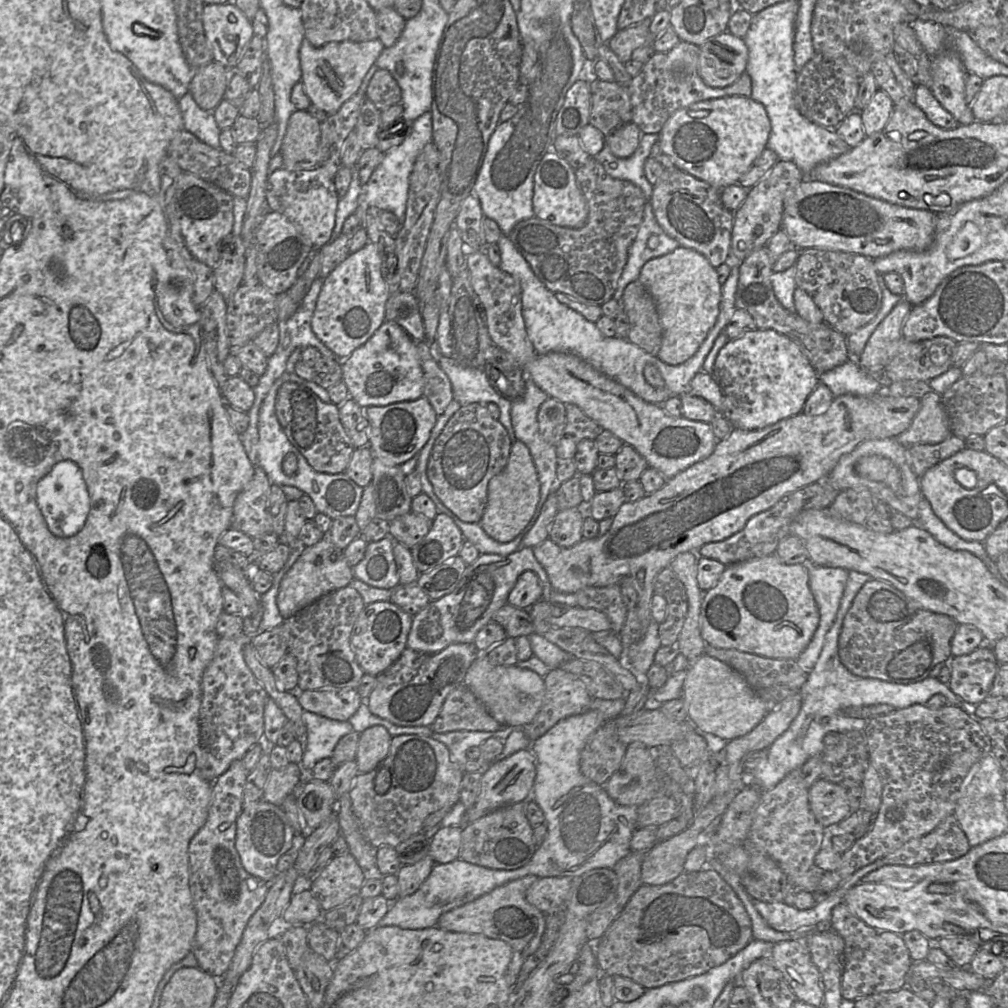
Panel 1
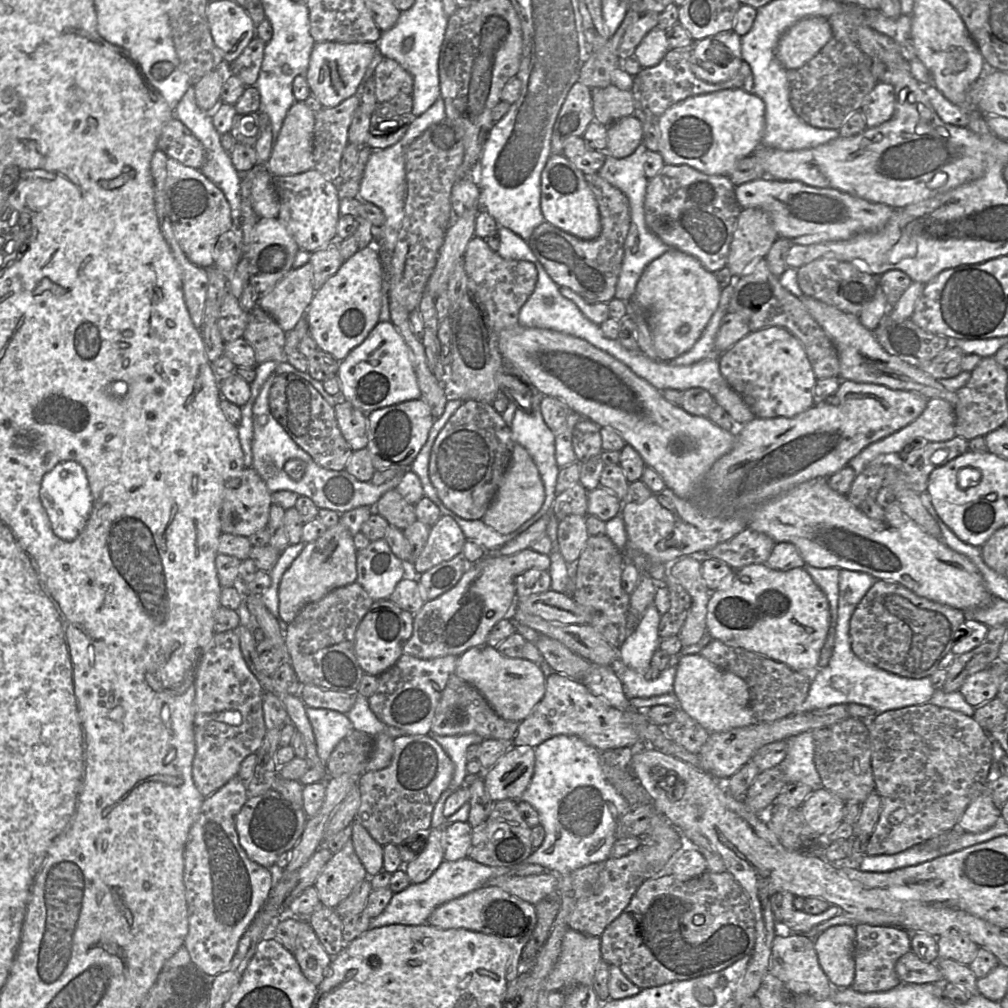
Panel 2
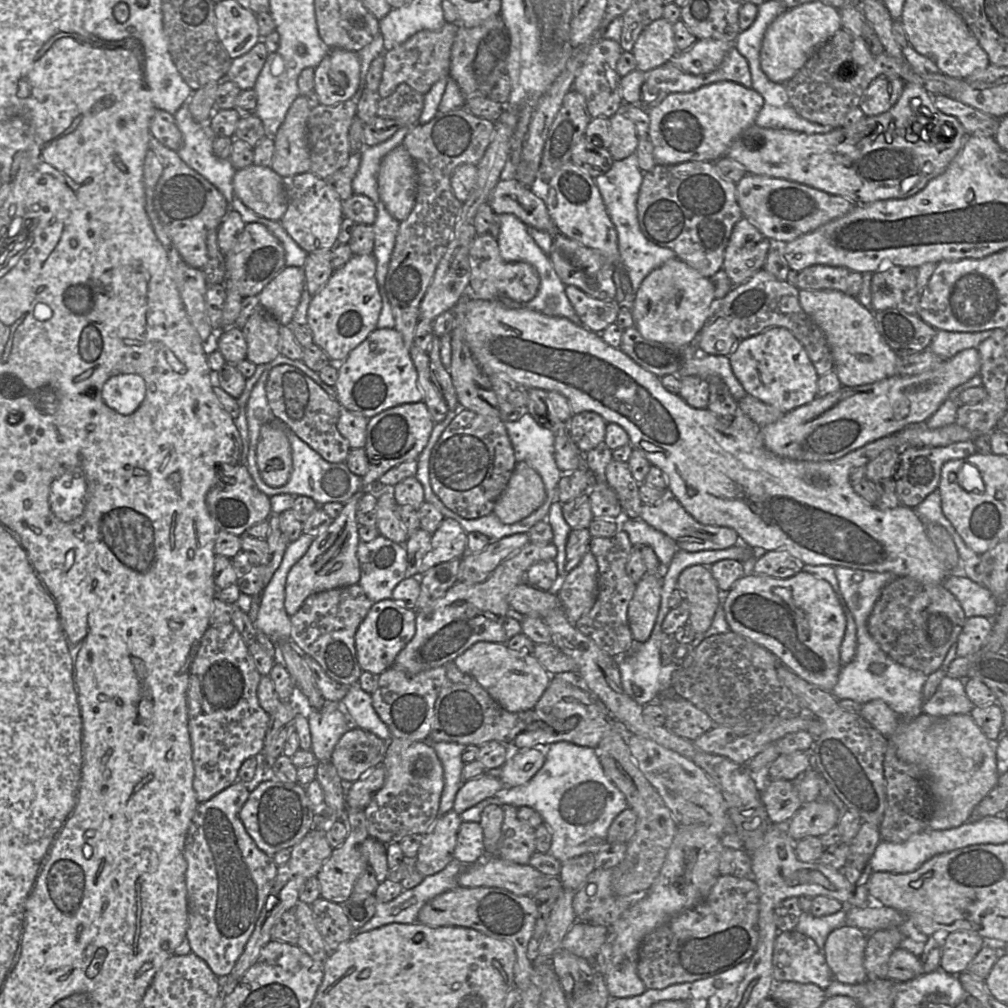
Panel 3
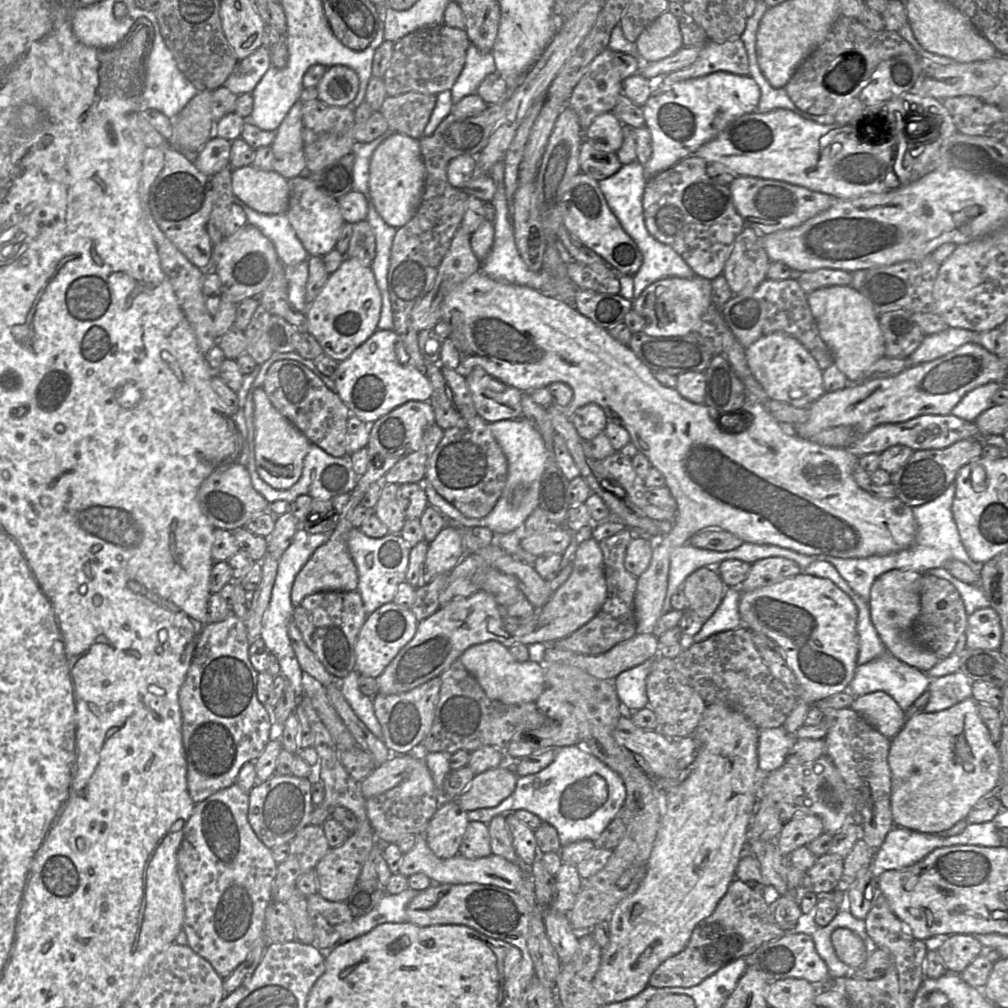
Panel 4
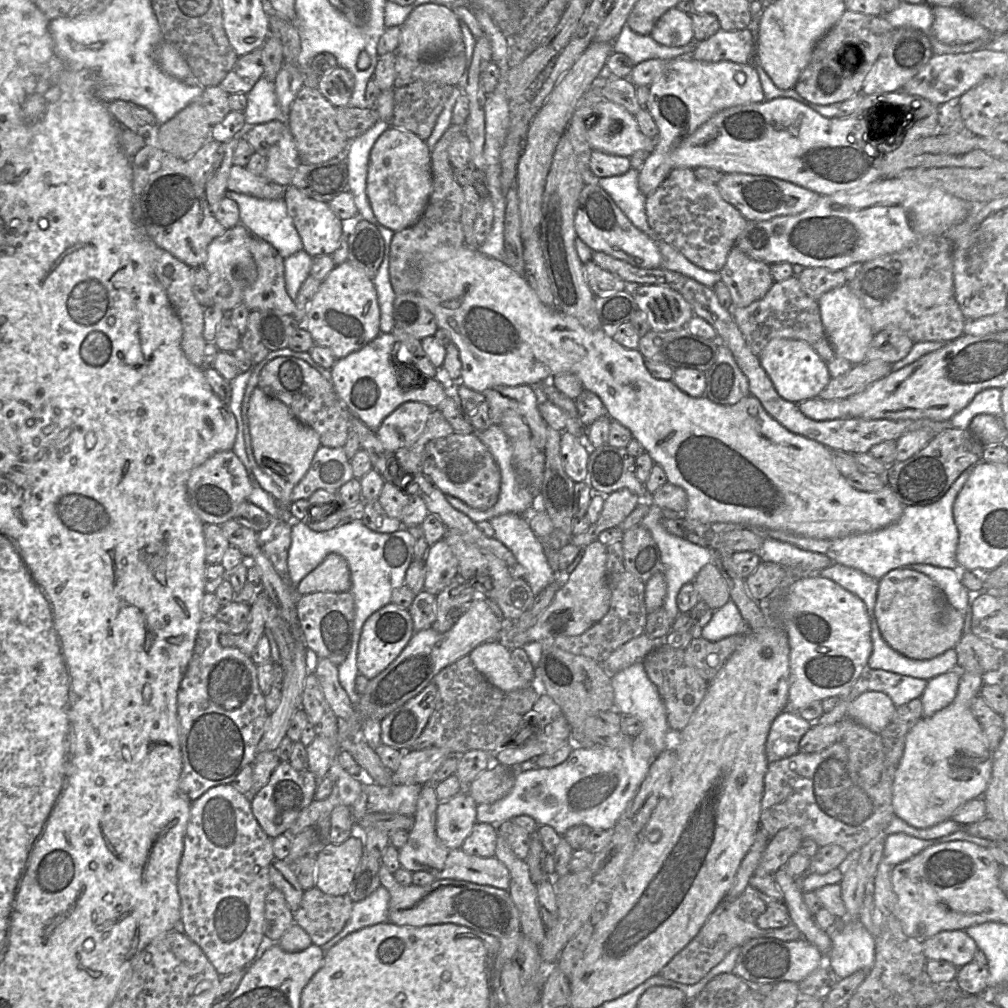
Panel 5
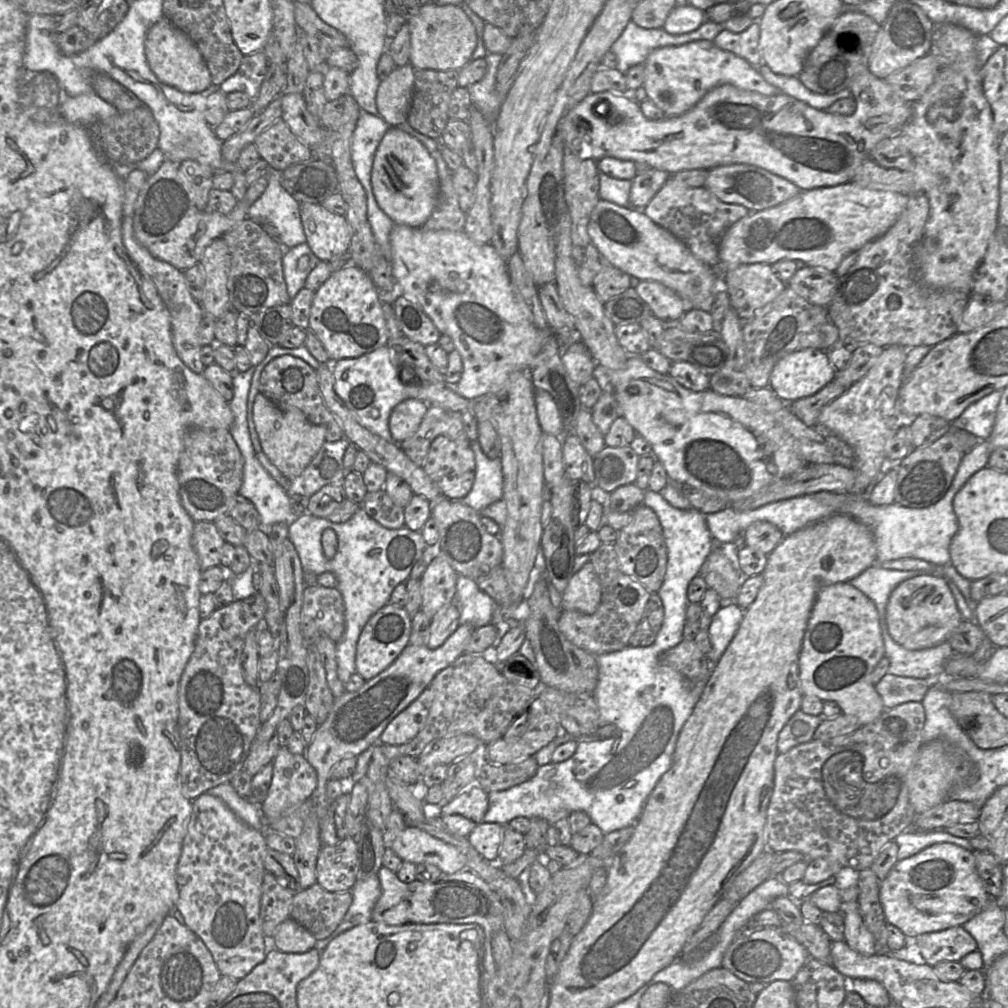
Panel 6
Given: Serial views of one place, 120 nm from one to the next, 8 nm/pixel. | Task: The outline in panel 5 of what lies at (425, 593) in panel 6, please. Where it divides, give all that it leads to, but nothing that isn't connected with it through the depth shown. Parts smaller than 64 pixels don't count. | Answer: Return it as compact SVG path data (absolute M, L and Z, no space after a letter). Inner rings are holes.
M444 538L429 547L424 563L424 590L436 596L458 574L458 560Z

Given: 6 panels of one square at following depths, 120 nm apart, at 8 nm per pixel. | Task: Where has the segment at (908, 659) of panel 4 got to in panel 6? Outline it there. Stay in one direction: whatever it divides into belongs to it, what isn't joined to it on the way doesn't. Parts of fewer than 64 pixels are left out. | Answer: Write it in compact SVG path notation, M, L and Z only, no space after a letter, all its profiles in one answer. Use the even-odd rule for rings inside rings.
M923 574L902 581L891 592L886 622L892 639L907 650L921 650L947 641L962 621L948 581L939 575Z

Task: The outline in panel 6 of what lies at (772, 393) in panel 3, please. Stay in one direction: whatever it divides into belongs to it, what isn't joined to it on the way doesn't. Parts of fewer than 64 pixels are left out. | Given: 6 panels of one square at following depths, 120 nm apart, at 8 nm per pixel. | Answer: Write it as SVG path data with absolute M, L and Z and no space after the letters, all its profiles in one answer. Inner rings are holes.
M808 348L783 356L771 371L768 387L790 403L820 391L836 372L827 351Z

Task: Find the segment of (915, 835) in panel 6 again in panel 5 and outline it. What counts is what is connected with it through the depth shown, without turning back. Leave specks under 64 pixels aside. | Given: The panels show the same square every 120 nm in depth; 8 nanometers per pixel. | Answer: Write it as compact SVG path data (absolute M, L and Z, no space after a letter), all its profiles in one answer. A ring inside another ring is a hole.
M963 828L948 836L931 840L923 840L902 833L890 834L885 840L883 860L891 866L896 866L931 846L952 841L966 841L983 848L989 848L992 844L990 840L971 836Z

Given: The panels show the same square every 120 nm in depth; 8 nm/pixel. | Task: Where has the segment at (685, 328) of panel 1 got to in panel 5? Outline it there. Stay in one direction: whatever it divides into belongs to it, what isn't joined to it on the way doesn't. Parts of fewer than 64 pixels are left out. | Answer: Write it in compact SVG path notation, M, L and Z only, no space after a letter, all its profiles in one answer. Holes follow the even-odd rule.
M640 285L634 296L652 331L685 327L695 315L690 303L679 292L666 286Z

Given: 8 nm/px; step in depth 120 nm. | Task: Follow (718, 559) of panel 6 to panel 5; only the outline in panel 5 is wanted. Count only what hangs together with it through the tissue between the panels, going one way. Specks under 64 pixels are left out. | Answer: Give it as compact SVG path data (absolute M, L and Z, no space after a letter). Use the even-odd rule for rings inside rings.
M708 563L701 568L693 584L699 600L704 601L714 611L730 599L727 583L713 563Z

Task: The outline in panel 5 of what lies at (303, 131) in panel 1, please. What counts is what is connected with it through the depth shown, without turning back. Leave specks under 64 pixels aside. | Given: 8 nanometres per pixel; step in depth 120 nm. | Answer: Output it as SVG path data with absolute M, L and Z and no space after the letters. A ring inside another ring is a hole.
M287 126L280 140L270 148L267 154L267 165L263 176L286 187L291 185L299 164L300 158L296 143Z

